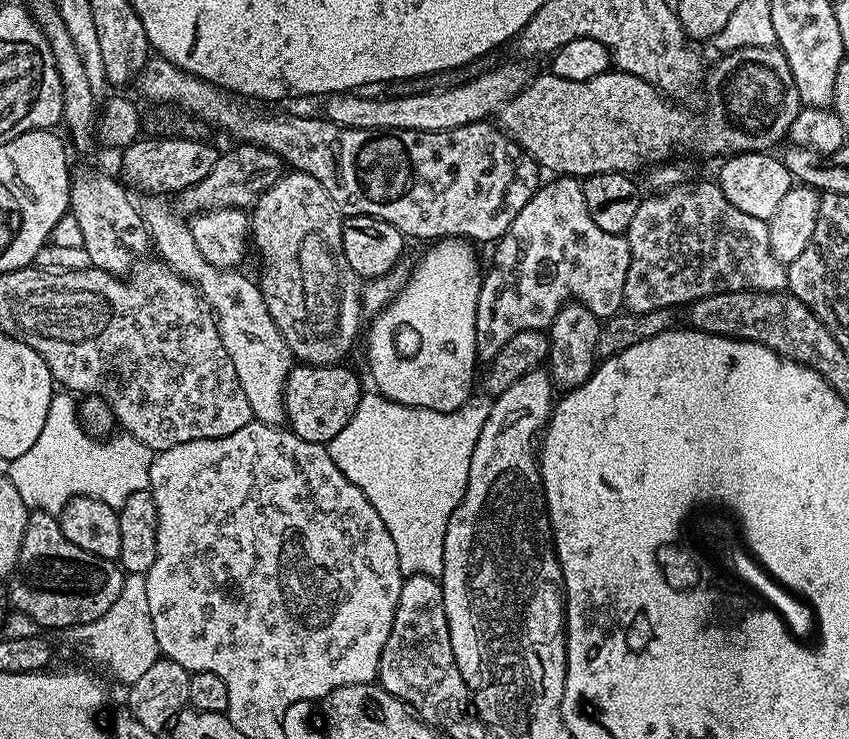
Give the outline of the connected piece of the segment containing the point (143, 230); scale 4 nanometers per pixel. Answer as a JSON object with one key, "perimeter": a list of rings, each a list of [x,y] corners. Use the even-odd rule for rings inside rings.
{"perimeter":[[[73,171],[71,178],[70,215],[78,218],[78,227],[82,229],[82,252],[88,255],[87,263],[111,276],[127,277],[150,252],[148,228],[140,217],[137,201],[128,197],[129,189],[119,179],[116,181],[104,172]]]}

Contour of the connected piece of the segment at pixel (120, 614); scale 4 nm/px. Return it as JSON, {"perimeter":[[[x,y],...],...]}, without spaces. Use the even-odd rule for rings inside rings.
{"perimeter":[[[128,574],[124,578],[124,589],[102,618],[90,622],[89,624],[77,624],[74,628],[65,628],[59,633],[60,640],[64,644],[69,644],[80,656],[85,656],[88,660],[93,660],[96,664],[101,664],[104,668],[109,668],[124,686],[130,686],[154,666],[154,662],[161,659],[162,653],[158,646],[158,638],[154,638],[154,626],[150,618],[150,602],[146,602],[146,582],[144,576],[140,574]]]}

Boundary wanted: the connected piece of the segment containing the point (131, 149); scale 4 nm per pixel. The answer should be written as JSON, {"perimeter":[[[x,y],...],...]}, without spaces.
{"perimeter":[[[163,134],[157,140],[139,138],[123,149],[124,176],[129,185],[137,184],[144,194],[179,194],[193,188],[210,170],[214,170],[217,149],[212,149],[204,138],[189,138],[175,134]]]}

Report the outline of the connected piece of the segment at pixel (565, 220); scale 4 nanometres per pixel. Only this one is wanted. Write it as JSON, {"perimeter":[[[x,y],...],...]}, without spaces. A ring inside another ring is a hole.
{"perimeter":[[[557,175],[555,178],[552,178],[549,184],[541,183],[536,191],[533,192],[530,202],[526,202],[526,206],[522,206],[518,218],[514,218],[514,222],[510,222],[506,234],[495,241],[494,248],[496,248],[496,253],[492,256],[492,269],[489,272],[487,269],[483,273],[478,302],[476,303],[476,355],[481,361],[495,361],[497,354],[512,341],[514,334],[519,332],[544,332],[551,328],[552,320],[558,314],[558,310],[563,304],[572,301],[582,303],[588,307],[590,314],[601,318],[614,316],[624,308],[624,283],[626,282],[626,270],[630,270],[630,246],[624,236],[606,234],[606,230],[600,229],[594,223],[594,218],[590,214],[588,203],[586,202],[584,185],[575,176]]]}

